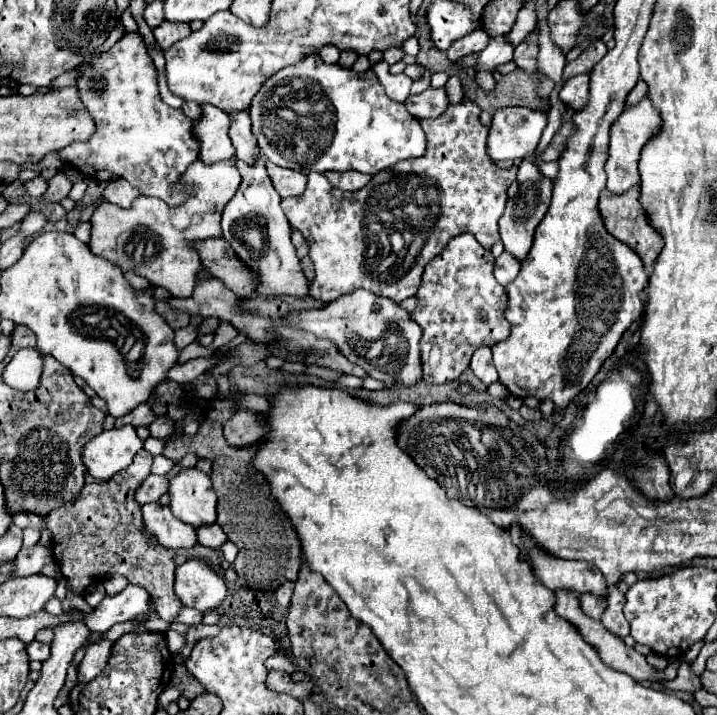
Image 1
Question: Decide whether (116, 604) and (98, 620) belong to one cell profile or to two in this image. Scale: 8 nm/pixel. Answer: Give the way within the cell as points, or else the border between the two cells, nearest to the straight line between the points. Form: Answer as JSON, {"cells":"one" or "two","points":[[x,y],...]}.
{"cells":"one","points":[[107,614]]}

